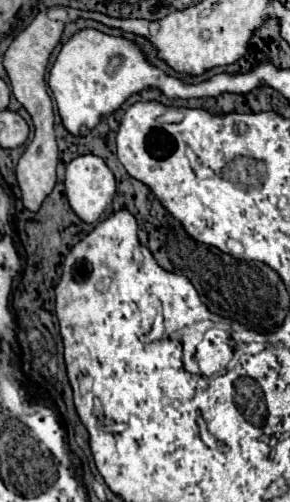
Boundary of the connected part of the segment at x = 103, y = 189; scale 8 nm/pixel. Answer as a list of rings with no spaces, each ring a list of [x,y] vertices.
[[[79,156],[67,164],[65,194],[71,210],[87,224],[97,222],[115,196],[115,178],[107,164],[93,156]]]

